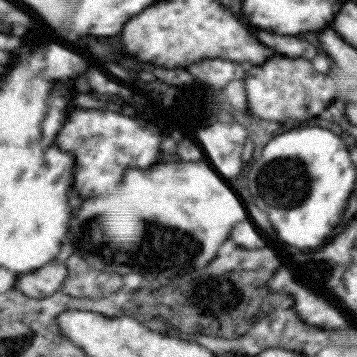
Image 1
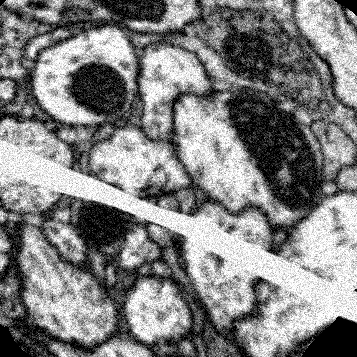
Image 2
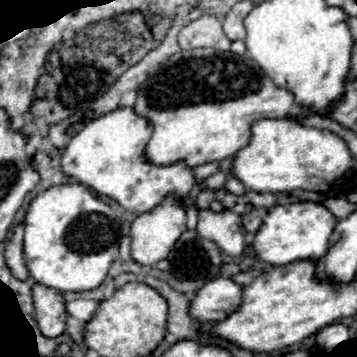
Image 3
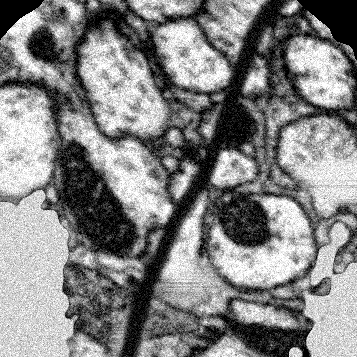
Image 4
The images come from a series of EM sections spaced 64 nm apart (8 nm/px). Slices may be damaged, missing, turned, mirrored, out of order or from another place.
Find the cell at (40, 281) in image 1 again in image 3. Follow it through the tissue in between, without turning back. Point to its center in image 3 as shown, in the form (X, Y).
(232, 27)

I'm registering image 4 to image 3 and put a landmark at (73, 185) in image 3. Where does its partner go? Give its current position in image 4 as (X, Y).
(212, 262)

